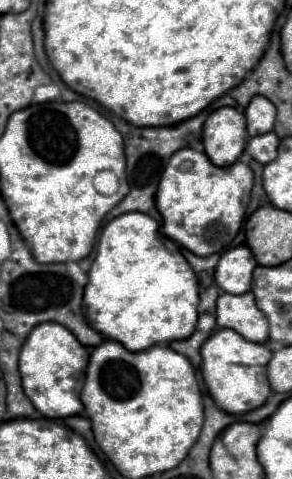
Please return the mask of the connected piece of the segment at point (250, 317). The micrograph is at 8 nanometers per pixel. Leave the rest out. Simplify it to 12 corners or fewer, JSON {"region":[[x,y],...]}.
{"region":[[253,293],[217,299],[217,327],[267,341],[267,319]]}

